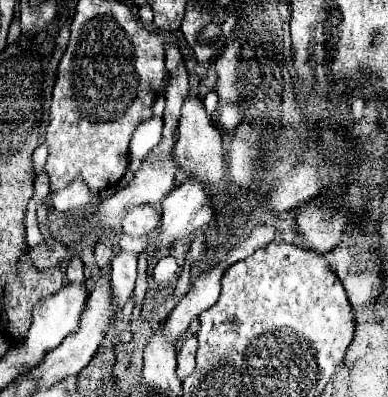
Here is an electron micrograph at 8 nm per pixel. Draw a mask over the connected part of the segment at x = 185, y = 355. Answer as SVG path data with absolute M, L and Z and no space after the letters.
M187 337L177 355L177 375L185 379L195 369L195 353L197 353L197 337Z

